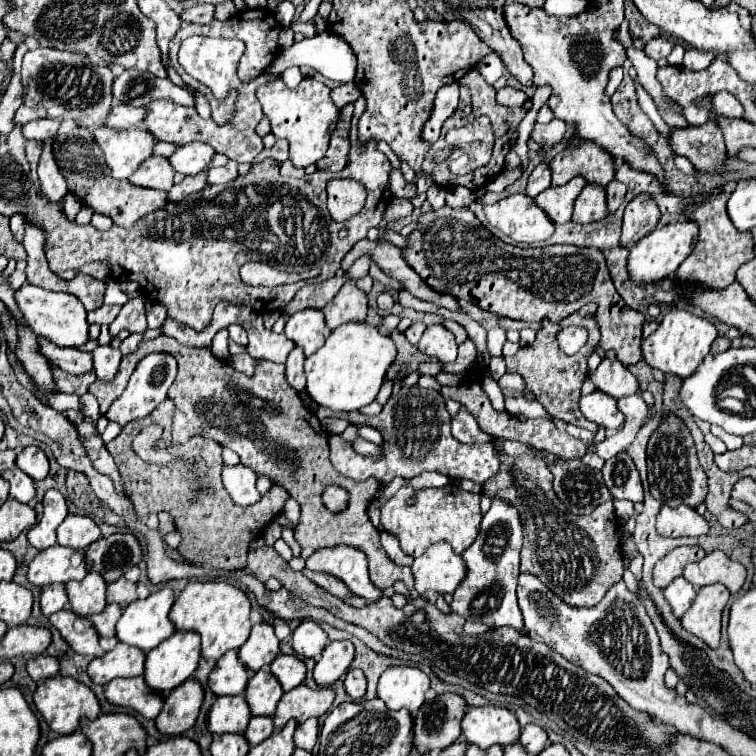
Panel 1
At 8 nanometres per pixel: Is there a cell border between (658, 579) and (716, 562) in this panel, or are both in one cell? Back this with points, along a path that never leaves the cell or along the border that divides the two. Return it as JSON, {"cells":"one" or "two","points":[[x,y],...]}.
{"cells":"two","points":[[682,576],[684,568],[689,563],[701,561],[701,559],[705,558],[706,554]]}

